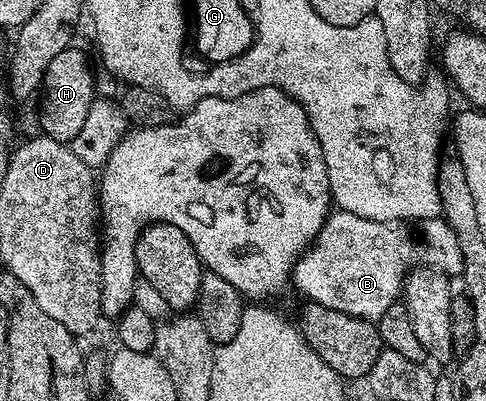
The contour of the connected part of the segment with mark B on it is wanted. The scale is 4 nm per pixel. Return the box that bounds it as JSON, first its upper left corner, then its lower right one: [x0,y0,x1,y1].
[291,210,463,322]

